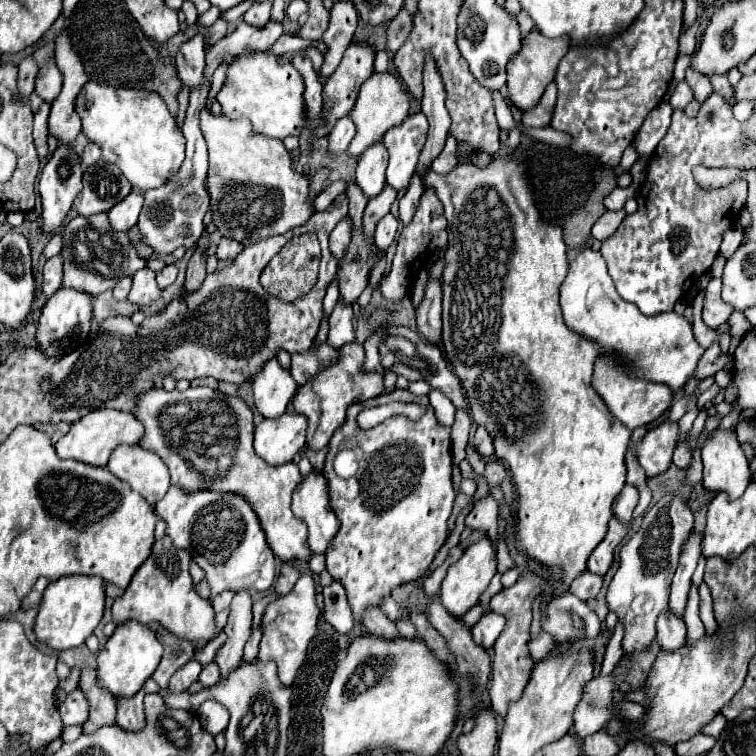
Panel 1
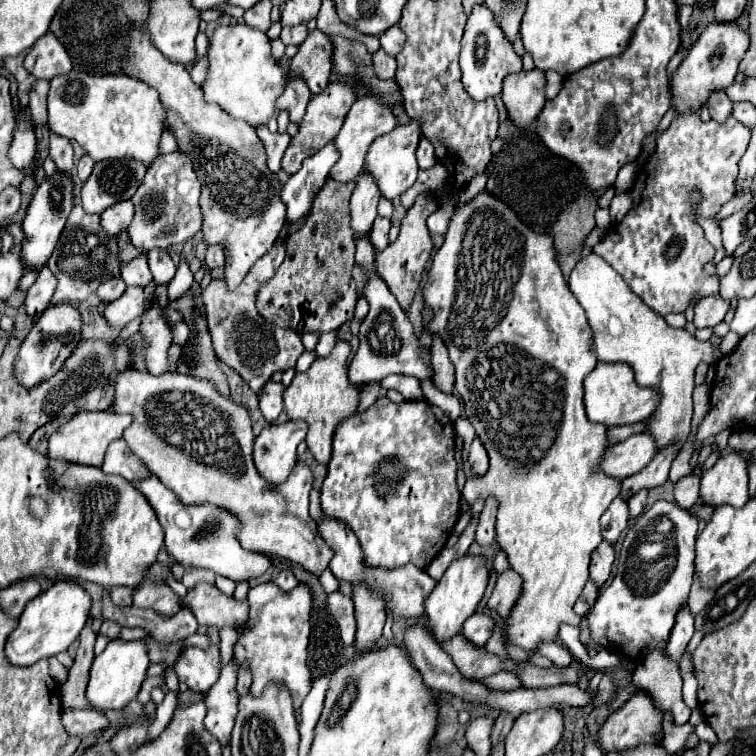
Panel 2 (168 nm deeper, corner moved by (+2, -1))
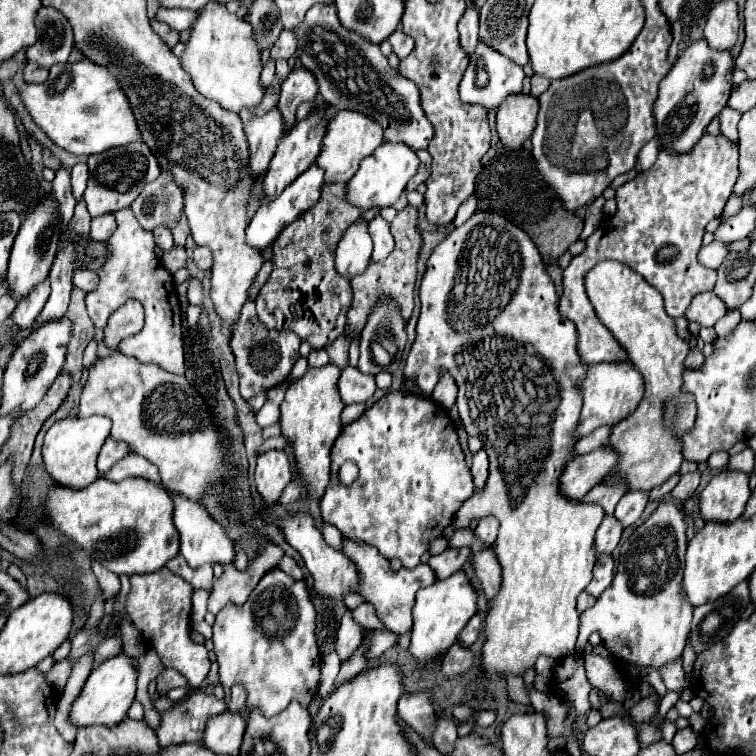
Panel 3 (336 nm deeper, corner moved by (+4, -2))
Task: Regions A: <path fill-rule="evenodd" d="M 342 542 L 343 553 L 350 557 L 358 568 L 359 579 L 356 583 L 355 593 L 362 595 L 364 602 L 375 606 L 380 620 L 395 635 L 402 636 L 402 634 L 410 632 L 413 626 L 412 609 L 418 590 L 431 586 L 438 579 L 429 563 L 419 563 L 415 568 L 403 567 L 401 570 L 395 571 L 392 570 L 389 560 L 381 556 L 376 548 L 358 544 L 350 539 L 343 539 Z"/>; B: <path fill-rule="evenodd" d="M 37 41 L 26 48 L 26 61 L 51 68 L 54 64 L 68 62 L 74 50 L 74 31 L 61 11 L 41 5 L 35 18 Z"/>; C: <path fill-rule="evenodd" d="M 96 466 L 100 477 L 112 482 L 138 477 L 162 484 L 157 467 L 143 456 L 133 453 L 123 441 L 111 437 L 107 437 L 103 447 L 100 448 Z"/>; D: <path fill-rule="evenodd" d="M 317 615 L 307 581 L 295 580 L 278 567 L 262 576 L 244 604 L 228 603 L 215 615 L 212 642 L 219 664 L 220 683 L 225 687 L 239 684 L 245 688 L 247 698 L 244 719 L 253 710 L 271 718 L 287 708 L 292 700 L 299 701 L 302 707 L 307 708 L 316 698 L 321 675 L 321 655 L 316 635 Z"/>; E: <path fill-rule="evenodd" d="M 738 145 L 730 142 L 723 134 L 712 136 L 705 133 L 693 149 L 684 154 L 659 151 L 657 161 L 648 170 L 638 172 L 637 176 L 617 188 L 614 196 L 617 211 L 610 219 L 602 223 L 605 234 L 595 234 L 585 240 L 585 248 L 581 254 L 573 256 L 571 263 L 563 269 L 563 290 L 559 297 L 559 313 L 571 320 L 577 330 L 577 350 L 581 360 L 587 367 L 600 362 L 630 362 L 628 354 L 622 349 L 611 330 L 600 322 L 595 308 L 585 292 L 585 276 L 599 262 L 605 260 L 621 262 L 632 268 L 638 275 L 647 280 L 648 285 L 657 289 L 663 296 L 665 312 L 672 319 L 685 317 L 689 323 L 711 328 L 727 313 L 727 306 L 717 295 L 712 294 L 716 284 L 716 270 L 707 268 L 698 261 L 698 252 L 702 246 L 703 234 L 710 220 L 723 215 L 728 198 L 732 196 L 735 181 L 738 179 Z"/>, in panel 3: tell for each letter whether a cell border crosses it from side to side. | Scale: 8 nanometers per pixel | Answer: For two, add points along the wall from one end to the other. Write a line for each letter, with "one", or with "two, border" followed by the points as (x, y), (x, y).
A: one
B: one
C: two, border (133, 453), (125, 455), (108, 470), (100, 473)
D: one
E: two, border (711, 293), (703, 291), (697, 294), (688, 304), (684, 311), (684, 316)

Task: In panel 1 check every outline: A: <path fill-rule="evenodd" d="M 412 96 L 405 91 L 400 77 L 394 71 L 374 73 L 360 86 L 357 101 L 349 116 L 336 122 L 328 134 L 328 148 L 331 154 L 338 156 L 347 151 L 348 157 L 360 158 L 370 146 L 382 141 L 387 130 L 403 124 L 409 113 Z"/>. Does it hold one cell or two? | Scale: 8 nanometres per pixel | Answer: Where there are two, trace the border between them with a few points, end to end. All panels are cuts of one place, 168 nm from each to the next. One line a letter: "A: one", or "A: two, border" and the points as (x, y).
A: two, border (349, 116), (349, 119), (355, 126), (355, 133), (346, 148), (347, 150)

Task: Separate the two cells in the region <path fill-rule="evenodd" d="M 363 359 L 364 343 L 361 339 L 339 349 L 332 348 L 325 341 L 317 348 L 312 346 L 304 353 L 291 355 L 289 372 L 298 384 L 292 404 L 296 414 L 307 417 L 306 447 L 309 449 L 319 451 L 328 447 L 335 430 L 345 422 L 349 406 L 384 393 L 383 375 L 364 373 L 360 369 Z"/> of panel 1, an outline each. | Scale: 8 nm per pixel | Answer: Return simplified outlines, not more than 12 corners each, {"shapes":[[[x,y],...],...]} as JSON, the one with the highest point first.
{"shapes":[[[363,340],[298,386],[306,447],[328,447],[349,406],[384,393],[364,373]],[[325,341],[291,355],[289,372],[301,386],[337,362],[338,349]]]}

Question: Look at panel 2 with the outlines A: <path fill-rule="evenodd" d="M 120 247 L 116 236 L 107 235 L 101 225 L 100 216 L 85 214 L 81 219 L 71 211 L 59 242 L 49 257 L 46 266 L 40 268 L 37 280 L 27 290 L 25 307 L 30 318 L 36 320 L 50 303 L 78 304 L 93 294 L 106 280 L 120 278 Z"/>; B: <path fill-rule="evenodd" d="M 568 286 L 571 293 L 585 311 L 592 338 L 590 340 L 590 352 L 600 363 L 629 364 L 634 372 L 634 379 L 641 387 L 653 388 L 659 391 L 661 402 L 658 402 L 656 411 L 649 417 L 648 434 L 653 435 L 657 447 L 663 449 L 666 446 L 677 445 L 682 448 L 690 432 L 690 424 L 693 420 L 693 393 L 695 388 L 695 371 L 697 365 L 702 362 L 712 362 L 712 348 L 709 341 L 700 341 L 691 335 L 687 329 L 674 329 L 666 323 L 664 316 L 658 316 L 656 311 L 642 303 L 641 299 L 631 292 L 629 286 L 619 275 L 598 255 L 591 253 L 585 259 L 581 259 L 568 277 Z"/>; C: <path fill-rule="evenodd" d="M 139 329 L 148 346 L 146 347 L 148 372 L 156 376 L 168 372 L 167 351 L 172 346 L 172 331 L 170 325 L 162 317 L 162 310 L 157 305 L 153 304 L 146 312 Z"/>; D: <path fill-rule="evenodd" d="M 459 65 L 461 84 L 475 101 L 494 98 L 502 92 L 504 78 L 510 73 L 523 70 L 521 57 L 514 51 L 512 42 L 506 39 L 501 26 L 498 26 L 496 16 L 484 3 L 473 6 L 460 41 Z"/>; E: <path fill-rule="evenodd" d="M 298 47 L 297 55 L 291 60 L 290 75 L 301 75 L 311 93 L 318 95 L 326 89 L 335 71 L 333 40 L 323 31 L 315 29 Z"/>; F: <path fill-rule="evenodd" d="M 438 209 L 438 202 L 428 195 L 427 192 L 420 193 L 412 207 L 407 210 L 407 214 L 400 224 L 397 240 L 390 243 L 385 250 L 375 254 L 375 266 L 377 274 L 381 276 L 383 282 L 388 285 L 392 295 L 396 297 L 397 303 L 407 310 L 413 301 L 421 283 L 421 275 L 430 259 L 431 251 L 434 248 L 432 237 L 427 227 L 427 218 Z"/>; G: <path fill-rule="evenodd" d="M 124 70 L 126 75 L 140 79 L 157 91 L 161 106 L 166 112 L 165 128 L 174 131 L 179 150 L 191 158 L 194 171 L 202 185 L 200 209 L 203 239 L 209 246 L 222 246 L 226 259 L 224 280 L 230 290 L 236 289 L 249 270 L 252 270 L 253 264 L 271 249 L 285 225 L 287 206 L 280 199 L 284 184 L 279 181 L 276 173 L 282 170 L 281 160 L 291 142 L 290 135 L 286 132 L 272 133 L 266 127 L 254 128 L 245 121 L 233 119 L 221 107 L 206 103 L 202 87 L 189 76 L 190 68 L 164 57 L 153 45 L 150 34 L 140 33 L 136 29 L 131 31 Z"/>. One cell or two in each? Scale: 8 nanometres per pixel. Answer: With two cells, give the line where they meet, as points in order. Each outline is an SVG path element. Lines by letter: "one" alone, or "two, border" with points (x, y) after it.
A: two, border (46, 265), (57, 279), (51, 301)
B: one
C: one
D: one
E: one
F: one
G: two, border (256, 128), (256, 134), (260, 138), (265, 152), (266, 166), (275, 173)

